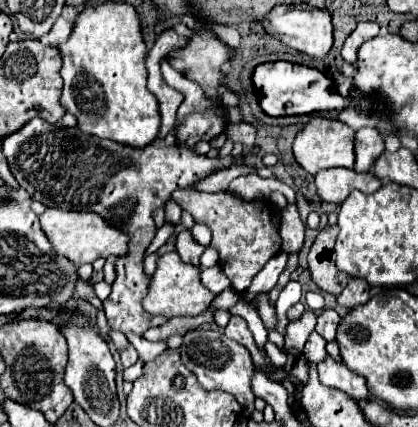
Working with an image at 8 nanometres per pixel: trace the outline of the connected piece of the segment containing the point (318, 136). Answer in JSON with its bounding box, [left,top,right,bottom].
[293,118,355,174]

